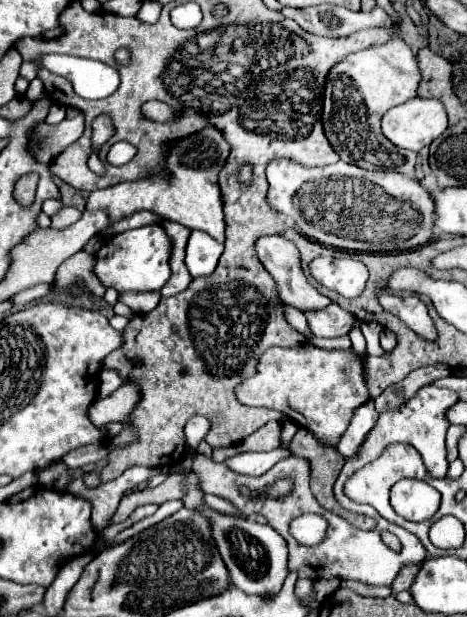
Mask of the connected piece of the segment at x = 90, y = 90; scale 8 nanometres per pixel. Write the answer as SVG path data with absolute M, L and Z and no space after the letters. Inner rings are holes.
M44 55L40 61L24 61L20 75L32 81L40 67L70 79L74 91L82 99L90 99L90 101L112 95L120 85L116 67L104 65L100 61L68 57L68 55Z

